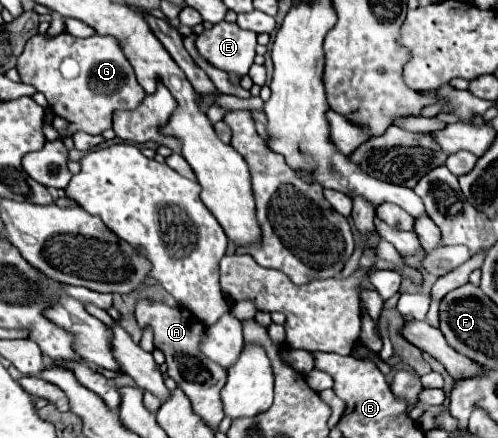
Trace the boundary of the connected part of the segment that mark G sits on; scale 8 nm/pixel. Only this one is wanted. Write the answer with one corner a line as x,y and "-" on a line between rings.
62,33
54,39
46,39
44,35
36,35
26,43
16,69
24,83
36,87
36,91
46,97
50,111
70,123
66,131
58,131
62,139
72,137
74,131
98,135
112,127
114,111
134,109
146,97
130,61
122,55
118,41
112,37
92,35
88,39
76,39

